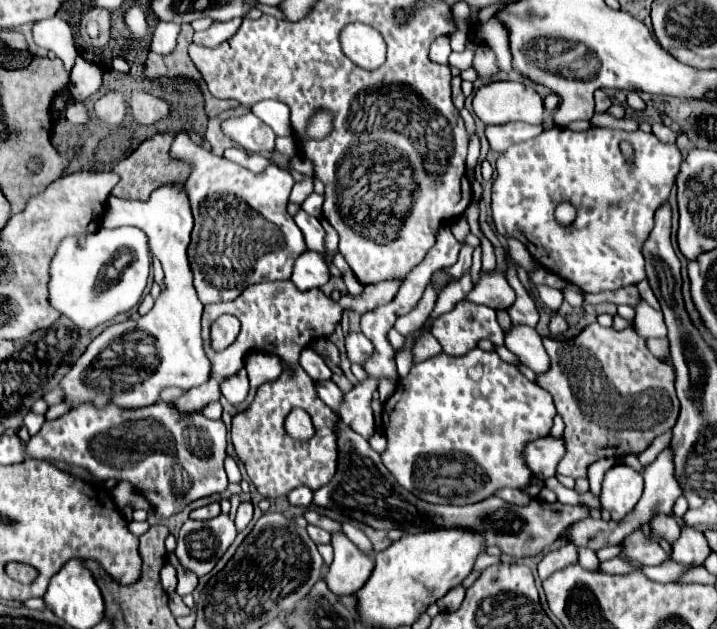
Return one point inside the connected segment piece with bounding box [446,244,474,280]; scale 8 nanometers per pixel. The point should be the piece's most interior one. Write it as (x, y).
(465, 257)

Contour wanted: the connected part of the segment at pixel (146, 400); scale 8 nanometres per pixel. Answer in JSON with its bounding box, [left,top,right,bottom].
[60,186,210,408]

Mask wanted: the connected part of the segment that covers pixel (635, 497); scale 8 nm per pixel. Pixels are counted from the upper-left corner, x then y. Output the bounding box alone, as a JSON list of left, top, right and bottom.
[600,464,642,520]

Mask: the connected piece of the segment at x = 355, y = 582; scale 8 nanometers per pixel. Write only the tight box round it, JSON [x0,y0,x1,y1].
[326,534,374,596]

